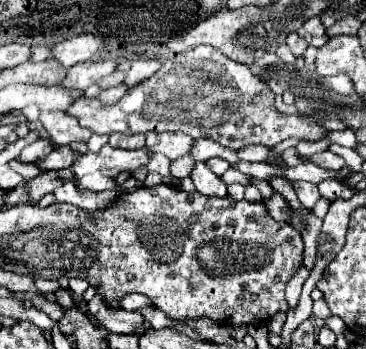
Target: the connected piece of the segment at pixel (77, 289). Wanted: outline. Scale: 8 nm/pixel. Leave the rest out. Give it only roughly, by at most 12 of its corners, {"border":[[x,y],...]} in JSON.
{"border":[[70,277],[70,293],[82,297],[88,289],[88,279]]}

